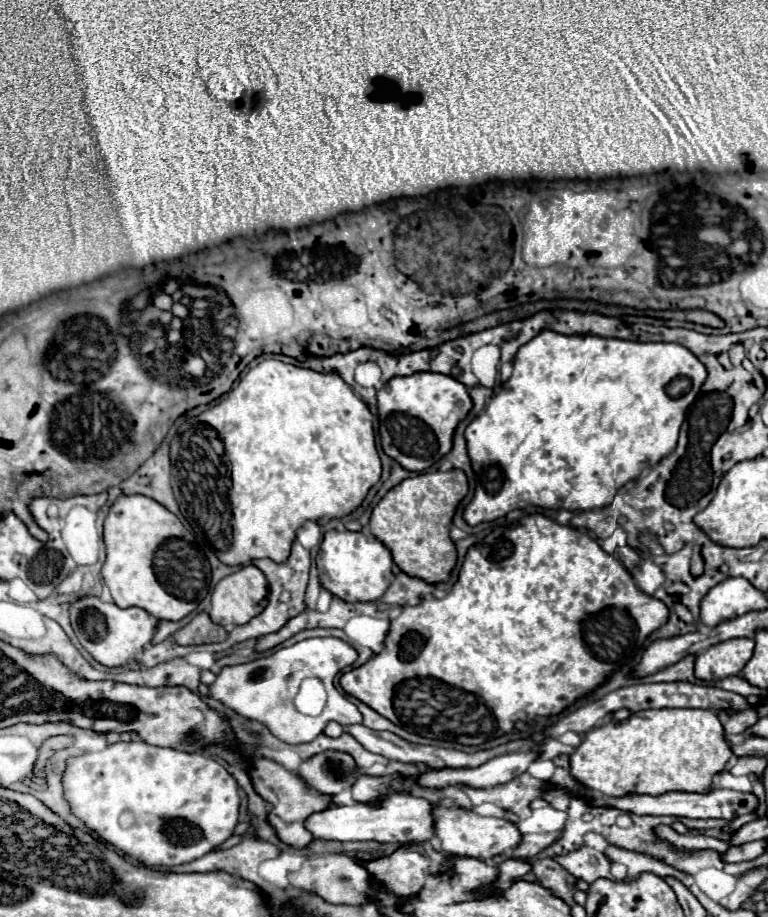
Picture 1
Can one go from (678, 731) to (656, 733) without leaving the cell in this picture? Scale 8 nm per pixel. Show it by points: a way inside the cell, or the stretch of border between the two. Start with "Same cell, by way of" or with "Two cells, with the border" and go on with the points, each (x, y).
Same cell, by way of (669, 742), (660, 746)

